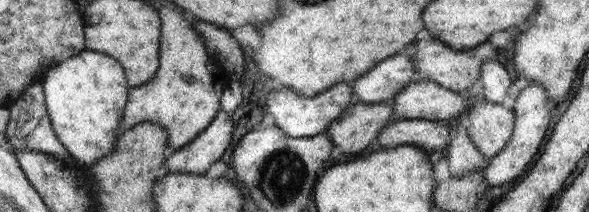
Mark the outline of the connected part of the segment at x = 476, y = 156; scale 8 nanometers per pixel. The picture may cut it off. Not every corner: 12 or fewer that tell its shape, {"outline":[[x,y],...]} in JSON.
{"outline":[[457,125],[449,139],[451,177],[484,169],[488,160]]}

